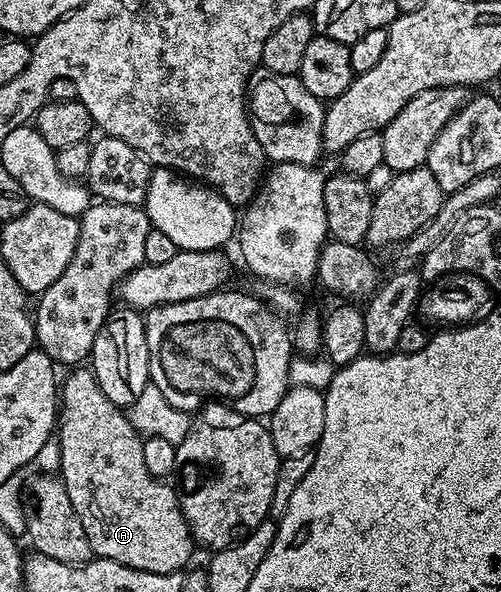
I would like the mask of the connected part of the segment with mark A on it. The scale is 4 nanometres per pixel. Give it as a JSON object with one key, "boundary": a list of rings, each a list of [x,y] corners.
{"boundary":[[[75,366],[68,372],[71,373],[67,381],[61,384],[61,407],[57,412],[57,472],[69,494],[69,502],[73,502],[73,510],[77,510],[77,518],[81,518],[81,526],[85,526],[85,538],[89,538],[92,553],[98,559],[121,562],[121,566],[153,574],[186,569],[192,563],[191,551],[196,551],[197,545],[179,503],[178,491],[172,485],[170,488],[166,479],[145,470],[144,437],[131,425],[128,413],[105,398],[105,390],[101,390],[90,367]]]}

